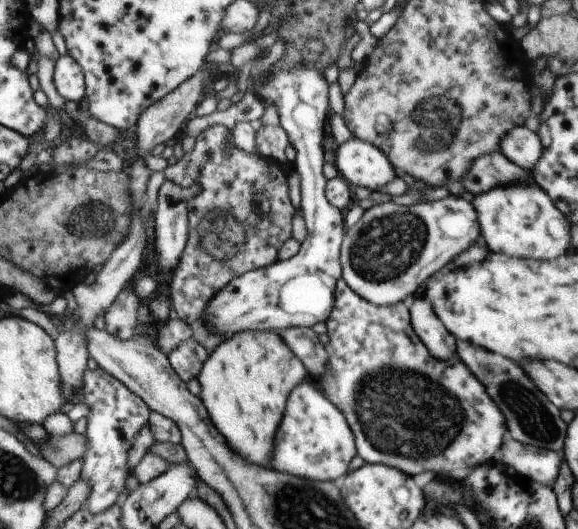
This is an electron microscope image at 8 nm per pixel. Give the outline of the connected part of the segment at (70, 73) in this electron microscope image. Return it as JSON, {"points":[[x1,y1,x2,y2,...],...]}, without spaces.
{"points":[[66,53,55,64,54,81,59,94,71,102,83,102,86,99,86,78,84,69]]}

